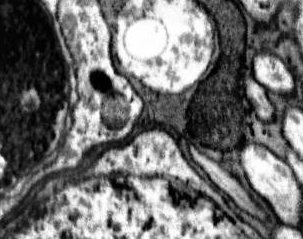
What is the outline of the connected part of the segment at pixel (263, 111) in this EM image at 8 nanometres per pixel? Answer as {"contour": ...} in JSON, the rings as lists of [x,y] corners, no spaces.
{"contour":[[[244,76],[244,82],[242,82],[242,88],[244,88],[244,96],[246,100],[250,102],[250,106],[256,110],[256,114],[262,118],[262,120],[272,120],[274,118],[274,106],[270,104],[268,96],[266,96],[266,88],[260,86],[252,76]]]}

